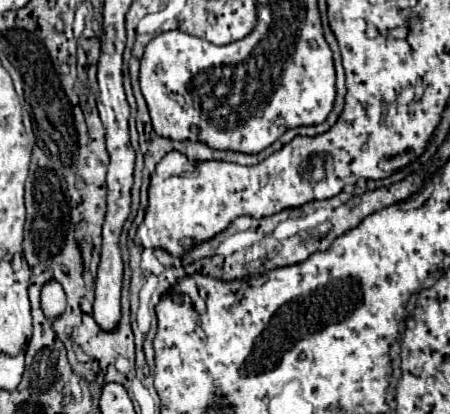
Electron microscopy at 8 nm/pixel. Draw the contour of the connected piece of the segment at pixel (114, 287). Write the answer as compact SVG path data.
M103 227L101 263L95 281L93 319L103 331L117 329L121 321L121 281L123 263L119 253L119 235L123 227Z

